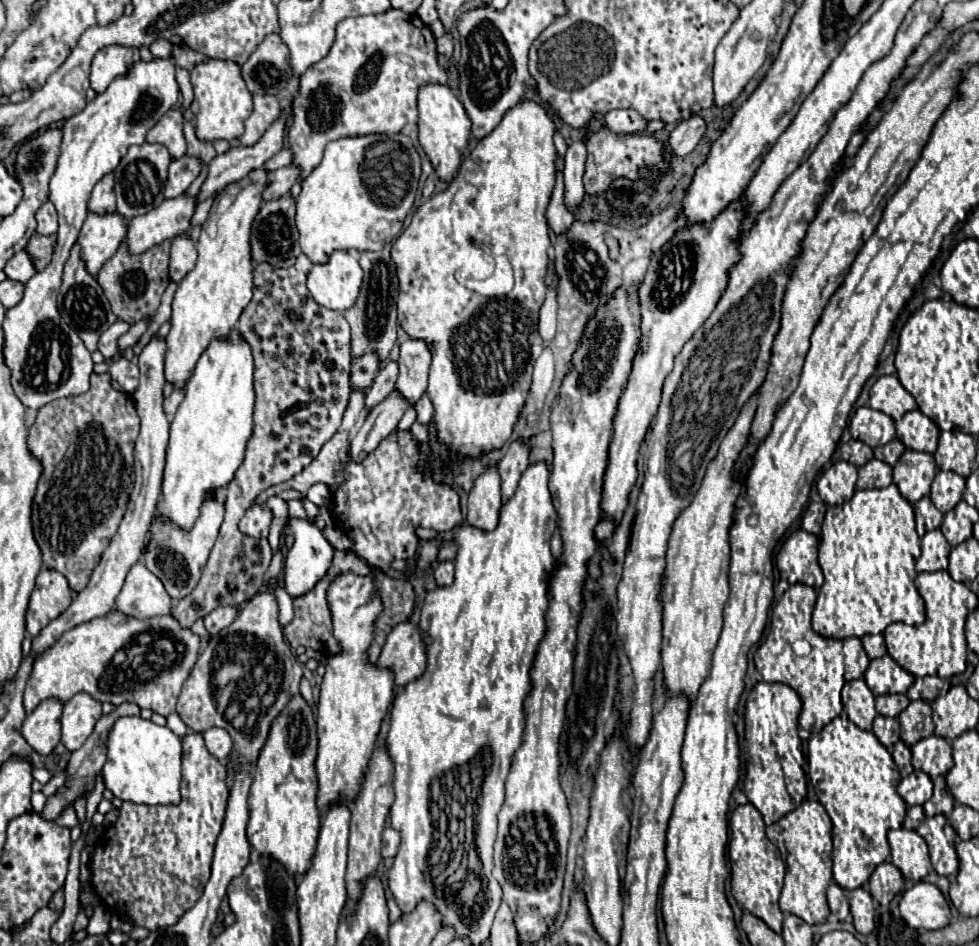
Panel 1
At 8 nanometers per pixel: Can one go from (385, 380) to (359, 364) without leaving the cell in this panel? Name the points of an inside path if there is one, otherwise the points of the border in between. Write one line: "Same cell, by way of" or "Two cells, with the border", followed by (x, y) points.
Two cells, with the border (366, 393), (368, 392), (368, 389), (371, 388), (372, 381), (376, 378), (376, 373), (379, 373), (379, 370), (383, 367), (383, 363)

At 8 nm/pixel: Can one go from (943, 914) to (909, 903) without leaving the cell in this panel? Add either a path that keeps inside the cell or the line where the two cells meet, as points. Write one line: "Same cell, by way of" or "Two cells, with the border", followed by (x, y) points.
Same cell, by way of (925, 911)

